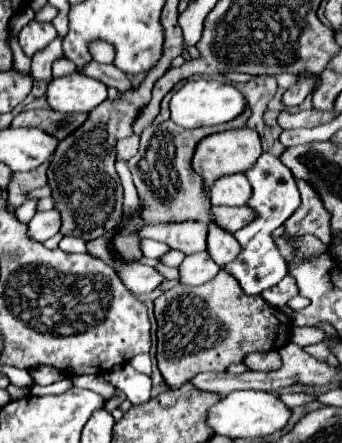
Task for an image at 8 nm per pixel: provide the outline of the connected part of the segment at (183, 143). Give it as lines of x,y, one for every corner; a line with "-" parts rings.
249,109
239,115
237,119
219,125
219,127
199,127
199,129
183,129
175,125
171,119
161,125
149,125
141,133
141,147
135,157
129,159
129,169
133,173
133,181
139,193
141,201
141,217
151,225
161,223
183,223
183,221
209,221
211,203
207,193
203,191
201,177
191,169
191,157
195,151
195,145
217,131
225,129
237,129
245,127
249,119

